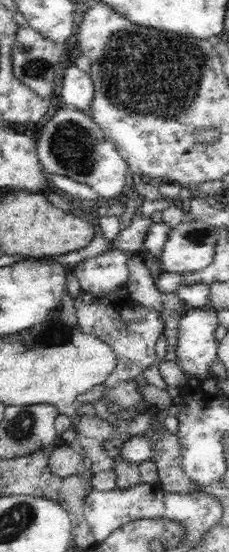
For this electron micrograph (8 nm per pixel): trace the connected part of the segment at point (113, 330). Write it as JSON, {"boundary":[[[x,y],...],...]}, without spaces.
{"boundary":[[[127,285],[117,286],[108,295],[99,297],[81,291],[75,298],[74,307],[76,307],[77,324],[80,325],[81,332],[93,334],[96,338],[103,340],[113,350],[113,354],[116,354],[117,360],[108,378],[102,384],[97,384],[87,391],[82,391],[82,394],[78,394],[75,404],[101,399],[108,389],[119,382],[143,376],[144,370],[159,360],[156,357],[155,348],[164,328],[162,314],[158,310],[150,310],[133,300]]]}

